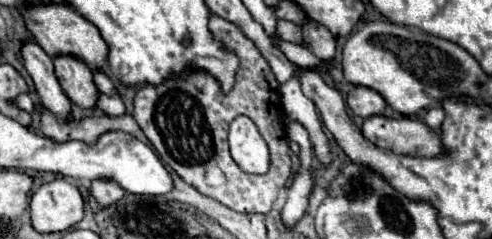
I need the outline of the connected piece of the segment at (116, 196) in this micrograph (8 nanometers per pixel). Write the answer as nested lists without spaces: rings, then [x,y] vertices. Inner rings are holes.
[[[95,180],[91,184],[91,194],[95,196],[95,200],[105,208],[105,206],[111,206],[119,200],[123,200],[125,192],[117,186],[117,184],[111,184],[109,180]]]

